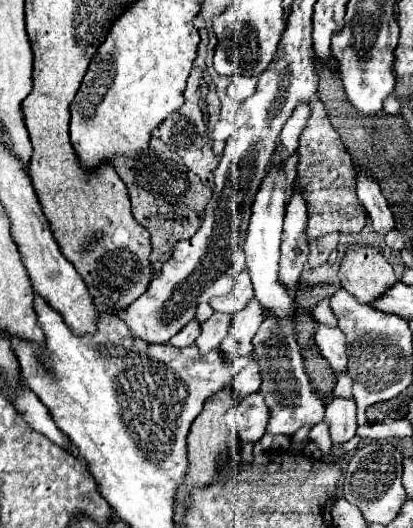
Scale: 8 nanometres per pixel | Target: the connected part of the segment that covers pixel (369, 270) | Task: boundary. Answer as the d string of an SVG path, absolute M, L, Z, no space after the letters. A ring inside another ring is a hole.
M352 245L344 251L340 263L340 285L360 303L370 303L382 295L392 283L396 283L394 267L386 255L368 245Z

